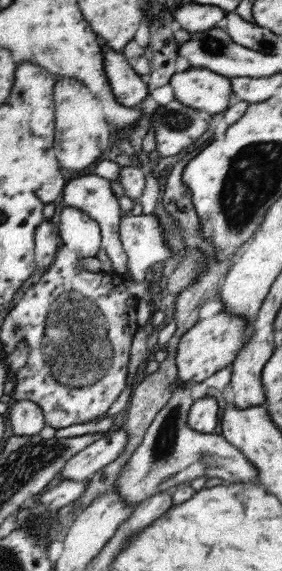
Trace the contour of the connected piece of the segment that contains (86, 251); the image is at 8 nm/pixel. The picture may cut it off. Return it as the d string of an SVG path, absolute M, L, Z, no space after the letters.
M62 207L58 232L64 245L80 257L97 257L101 247L100 226L80 209Z

